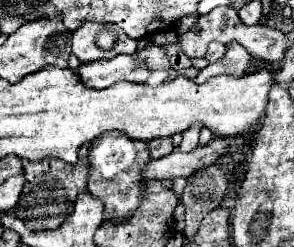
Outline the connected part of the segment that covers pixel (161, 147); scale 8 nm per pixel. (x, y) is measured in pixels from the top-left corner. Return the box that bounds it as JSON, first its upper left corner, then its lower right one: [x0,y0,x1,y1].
[148,137,174,159]

